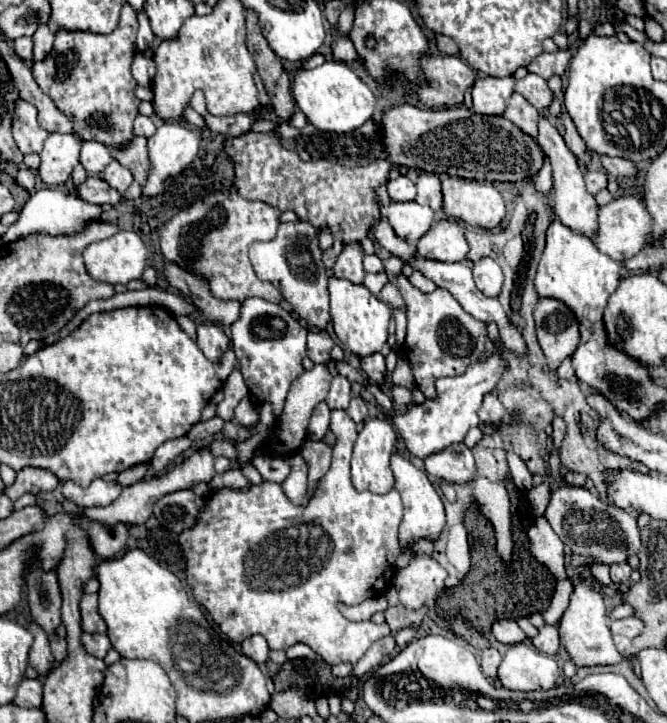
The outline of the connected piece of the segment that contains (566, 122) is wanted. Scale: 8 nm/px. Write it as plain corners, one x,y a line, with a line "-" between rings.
560,112
560,114
556,116
556,120
554,120
554,126
556,126
558,132
562,134
566,146
580,158
580,162
582,162
582,166
584,166
584,164
590,160
590,152
588,152
584,140
580,138
580,134
578,134
572,118
568,116
568,112

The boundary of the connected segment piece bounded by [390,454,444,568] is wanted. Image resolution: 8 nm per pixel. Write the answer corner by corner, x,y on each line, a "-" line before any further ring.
394,454
390,462
392,462
394,478
396,478
394,488
398,488
398,492
402,496
402,504
404,504
404,518
400,522
400,528
398,528
398,542
402,546
402,552
396,560
396,566
404,568
414,554
414,546
412,546
414,540
424,538
424,540
436,542
440,538
440,532
444,528
444,506
442,506
442,500
440,500
438,492
434,490
434,486
426,478
426,474
422,470
418,470
410,460
402,458
400,454

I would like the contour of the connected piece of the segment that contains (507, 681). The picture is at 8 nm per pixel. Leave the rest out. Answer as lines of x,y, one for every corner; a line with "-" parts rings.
520,642
508,648
498,668
500,684
508,690
522,692
556,686
560,674
556,660
528,644
530,642

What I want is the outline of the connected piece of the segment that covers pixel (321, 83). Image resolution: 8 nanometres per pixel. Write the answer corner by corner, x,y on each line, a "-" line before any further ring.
326,60
322,66
312,70
298,70
292,82
292,96
296,100
296,106
306,114
310,124
322,128
324,132
338,134
350,132
362,126
366,120
370,120
376,104
374,94
358,78
358,74
346,64
340,64
338,60

